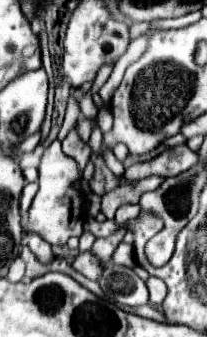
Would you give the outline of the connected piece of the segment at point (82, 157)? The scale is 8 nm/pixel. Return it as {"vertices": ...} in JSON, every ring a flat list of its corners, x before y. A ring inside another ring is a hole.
{"vertices":[[71,130,71,132,67,134,67,138,61,142,61,146,63,146,63,152,77,162,79,172,83,172,85,166,87,166,87,162,89,162,89,156,91,156,89,144,83,144,83,142,79,140,79,136,75,134,75,130]]}

